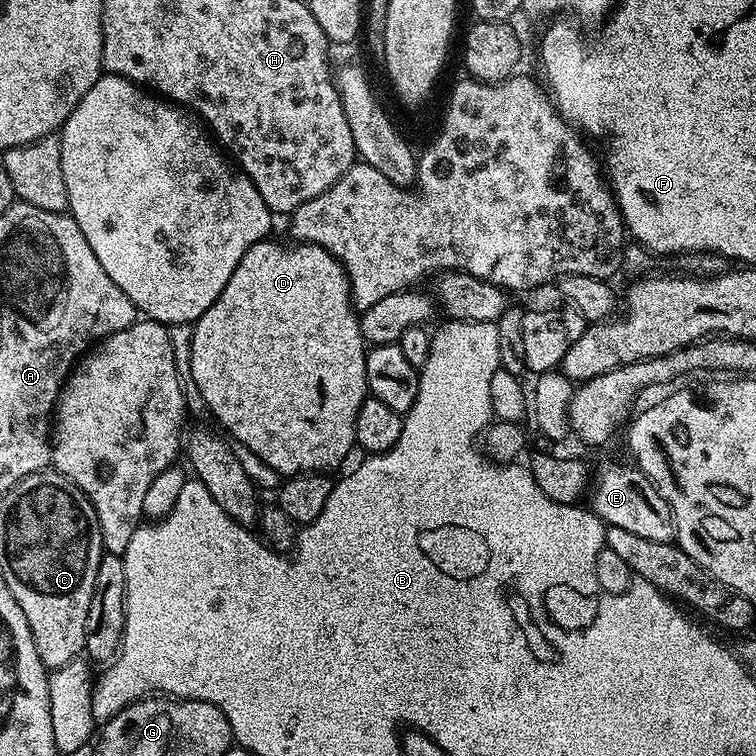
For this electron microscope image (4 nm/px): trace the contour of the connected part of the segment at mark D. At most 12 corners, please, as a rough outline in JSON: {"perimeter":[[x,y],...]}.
{"perimeter":[[265,238],[194,322],[191,387],[284,478],[354,449],[343,264]]}

